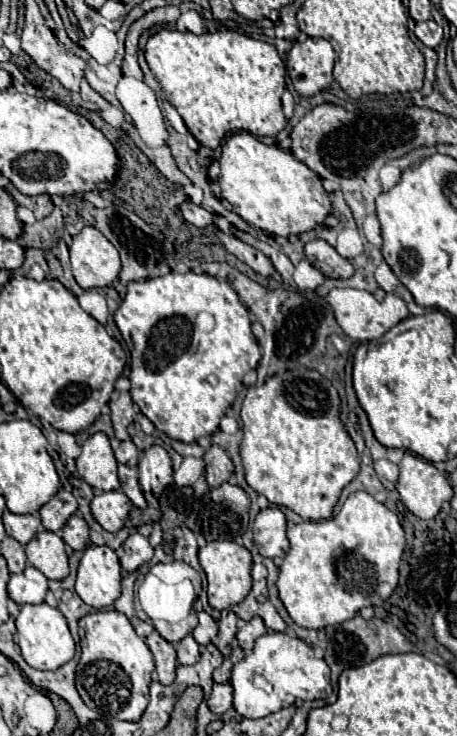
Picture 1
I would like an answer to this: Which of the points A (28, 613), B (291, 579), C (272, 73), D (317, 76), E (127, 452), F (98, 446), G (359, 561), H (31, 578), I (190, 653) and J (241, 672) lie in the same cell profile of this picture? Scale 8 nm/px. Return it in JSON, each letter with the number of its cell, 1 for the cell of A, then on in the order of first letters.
{"A":1,"B":2,"C":3,"D":4,"E":5,"F":6,"G":2,"H":7,"I":8,"J":9}

